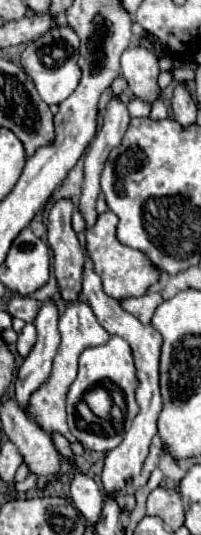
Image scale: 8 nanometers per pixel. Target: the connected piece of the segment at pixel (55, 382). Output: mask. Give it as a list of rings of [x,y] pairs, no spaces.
[[[76,300],[60,316],[60,336],[62,336],[62,342],[60,342],[60,348],[58,348],[56,358],[54,358],[52,374],[50,374],[48,382],[40,390],[36,390],[32,394],[32,398],[30,398],[30,414],[32,414],[32,418],[36,420],[36,424],[42,430],[46,430],[46,432],[60,432],[70,442],[76,442],[76,438],[70,434],[70,430],[66,426],[66,394],[68,394],[68,386],[76,378],[80,352],[84,352],[88,346],[102,346],[102,344],[106,344],[110,334],[98,324],[92,308],[86,302]]]

